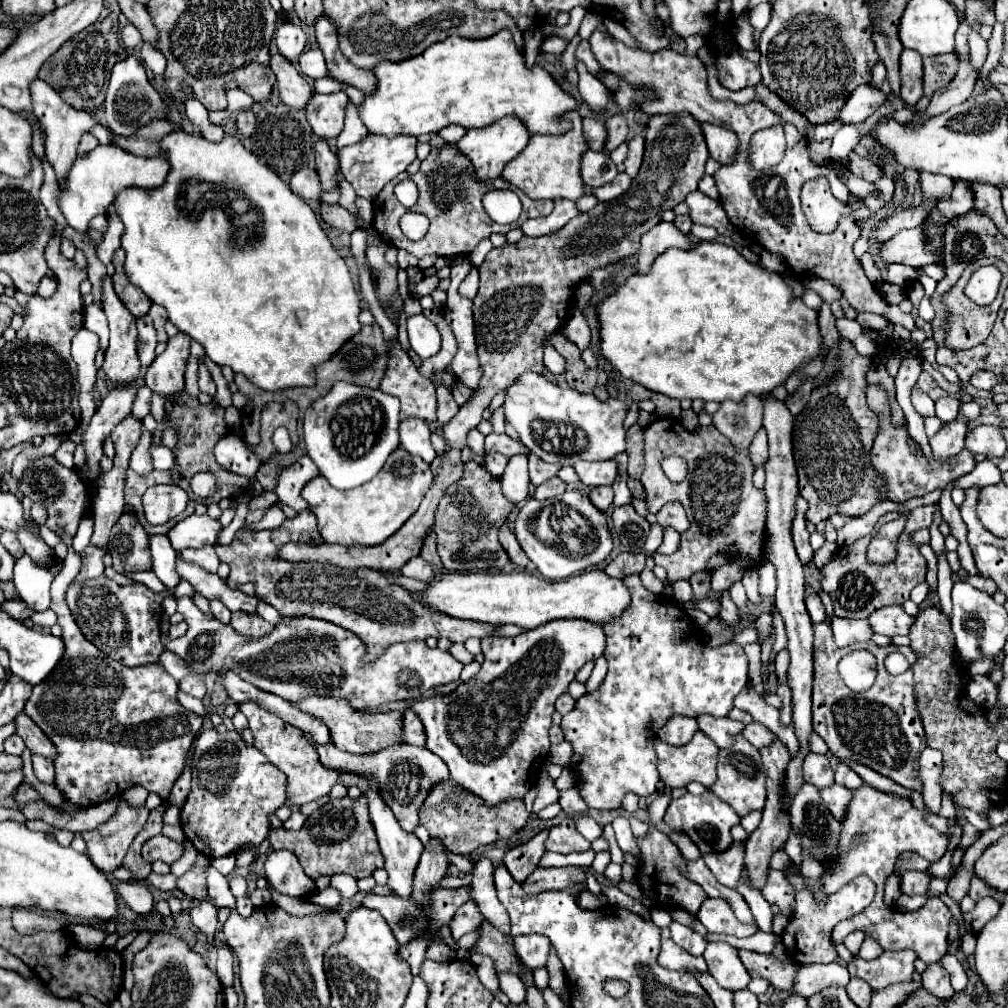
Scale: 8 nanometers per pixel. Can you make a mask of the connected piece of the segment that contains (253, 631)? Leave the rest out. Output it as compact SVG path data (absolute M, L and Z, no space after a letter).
M239 612L233 614L231 626L237 634L243 634L247 638L261 638L273 630L273 624L265 622L261 616L243 616Z

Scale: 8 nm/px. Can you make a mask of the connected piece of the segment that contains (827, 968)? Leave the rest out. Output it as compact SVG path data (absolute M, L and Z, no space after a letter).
M835 962L831 964L811 964L801 966L797 970L795 984L789 994L799 994L803 998L815 994L817 990L829 988L829 986L845 986L849 982L849 972L845 966L839 966Z

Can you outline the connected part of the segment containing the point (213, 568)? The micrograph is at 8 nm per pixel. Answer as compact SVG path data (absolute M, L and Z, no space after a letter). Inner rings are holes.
M203 546L199 550L183 550L179 552L179 556L183 556L183 560L191 560L195 564L199 564L201 568L209 570L209 572L217 572L221 560L215 554L215 546Z

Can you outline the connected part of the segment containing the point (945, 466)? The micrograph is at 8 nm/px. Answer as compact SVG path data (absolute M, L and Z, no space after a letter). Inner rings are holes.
M879 384L867 386L867 404L879 416L879 430L877 430L873 448L871 448L871 466L877 472L877 476L883 480L883 484L879 486L879 492L885 500L891 500L895 504L905 504L911 498L921 498L927 492L945 488L953 478L965 476L973 470L973 462L975 462L973 454L967 452L965 448L955 458L935 458L933 456L927 460L925 456L913 454L913 450L909 446L911 436L907 434L907 424L895 426L891 422L891 402L889 402L889 396L883 386L879 386Z

